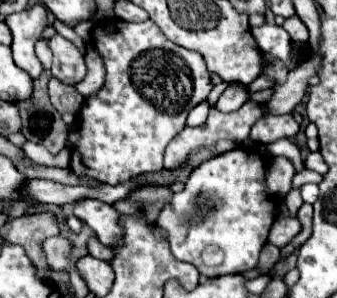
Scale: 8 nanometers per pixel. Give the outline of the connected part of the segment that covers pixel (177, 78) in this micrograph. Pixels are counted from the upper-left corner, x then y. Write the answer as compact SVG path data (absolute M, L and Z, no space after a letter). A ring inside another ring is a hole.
M115 16L101 18L93 24L91 40L105 64L107 76L99 92L91 94L89 98L83 98L79 110L81 122L77 122L79 142L71 150L71 172L75 176L99 180L103 184L117 184L145 172L163 170L165 146L171 142L173 136L177 136L185 128L185 118L191 108L203 102L213 88L209 72L205 68L205 60L199 52L181 48L167 40L153 20L131 24Z

